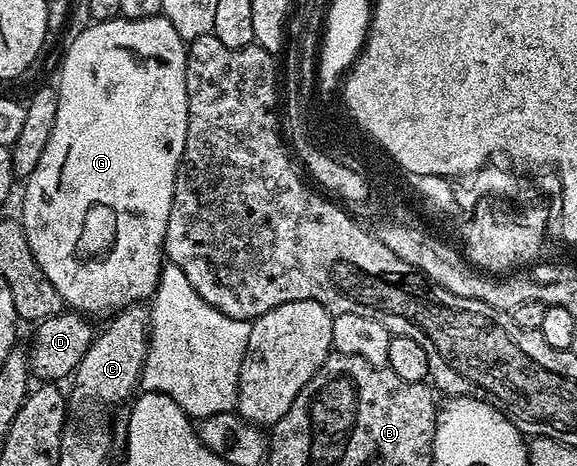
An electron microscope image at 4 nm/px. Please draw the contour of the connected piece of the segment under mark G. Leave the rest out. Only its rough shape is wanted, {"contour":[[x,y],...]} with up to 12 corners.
{"contour":[[164,16],[59,64],[24,181],[72,311],[157,291],[189,103]]}

